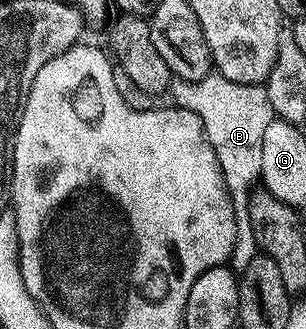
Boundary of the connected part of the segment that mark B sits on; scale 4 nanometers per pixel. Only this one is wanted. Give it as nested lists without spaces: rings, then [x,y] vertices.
[[[210,74],[201,80],[173,79],[171,96],[171,103],[175,107],[190,110],[190,114],[198,114],[198,118],[202,118],[204,132],[218,158],[218,166],[224,175],[224,187],[230,194],[236,215],[236,241],[230,264],[233,269],[242,270],[250,258],[258,255],[254,230],[250,230],[248,198],[252,192],[251,184],[260,180],[262,138],[266,135],[266,126],[270,126],[274,119],[270,94],[264,84],[230,82],[230,78]]]

